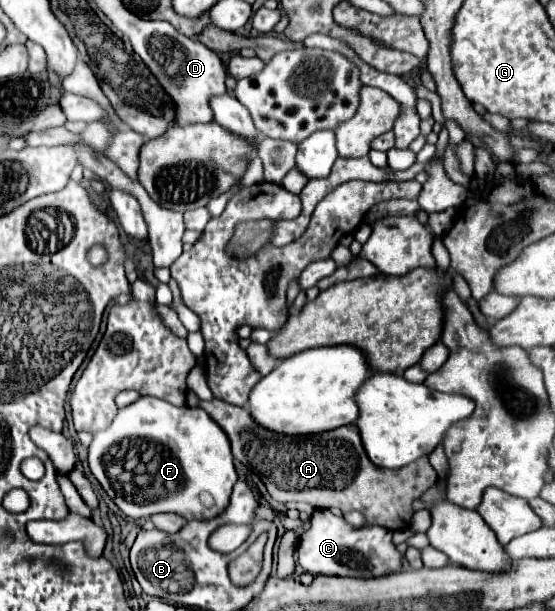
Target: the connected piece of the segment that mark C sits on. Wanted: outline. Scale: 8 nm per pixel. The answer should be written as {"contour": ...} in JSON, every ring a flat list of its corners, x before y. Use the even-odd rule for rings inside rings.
{"contour":[[318,509,310,517,310,527,306,529,298,545,298,565,312,575,344,575,374,579,396,573,402,569,404,555,392,543,392,531,382,527,362,527,354,529,344,519,332,517,326,509]]}

